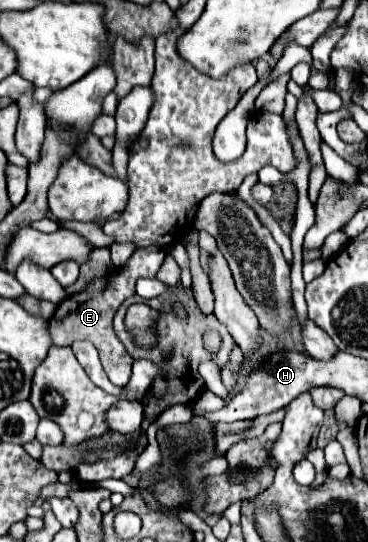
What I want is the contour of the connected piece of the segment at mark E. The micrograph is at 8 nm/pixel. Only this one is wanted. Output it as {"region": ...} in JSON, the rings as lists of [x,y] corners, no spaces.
{"region":[[[150,246],[150,248],[138,248],[128,262],[112,272],[112,276],[108,278],[100,278],[94,280],[84,292],[80,294],[72,294],[68,296],[54,312],[54,316],[50,318],[50,336],[52,342],[56,346],[72,346],[72,342],[76,340],[88,340],[96,346],[96,350],[100,352],[100,360],[104,364],[104,370],[110,378],[112,384],[116,386],[126,386],[132,374],[132,356],[126,352],[126,348],[122,346],[122,342],[116,338],[114,328],[112,328],[112,318],[118,310],[118,306],[130,298],[134,294],[134,284],[138,278],[154,278],[158,268],[162,266],[166,258],[166,248],[162,246]]]}

